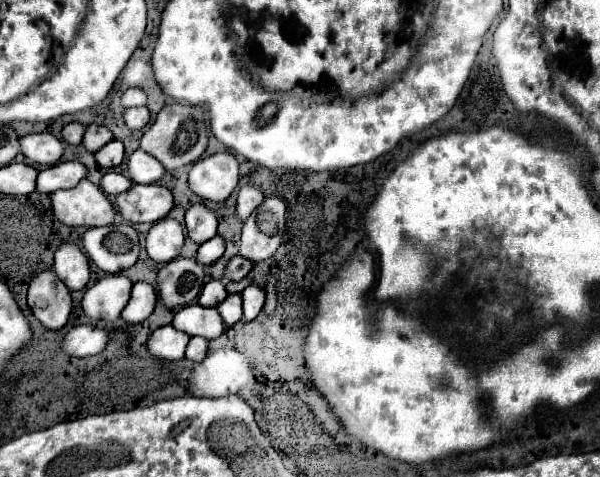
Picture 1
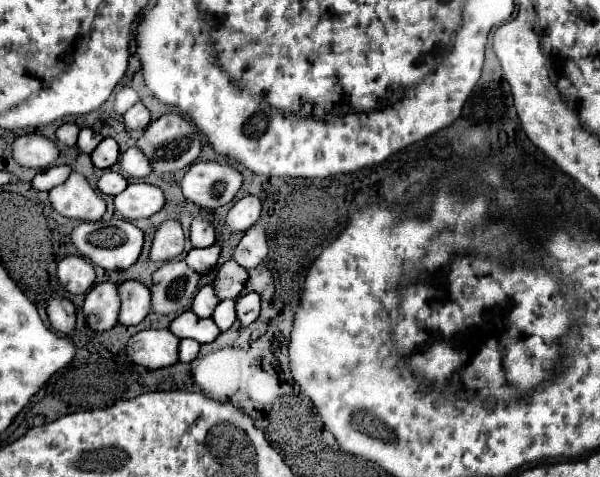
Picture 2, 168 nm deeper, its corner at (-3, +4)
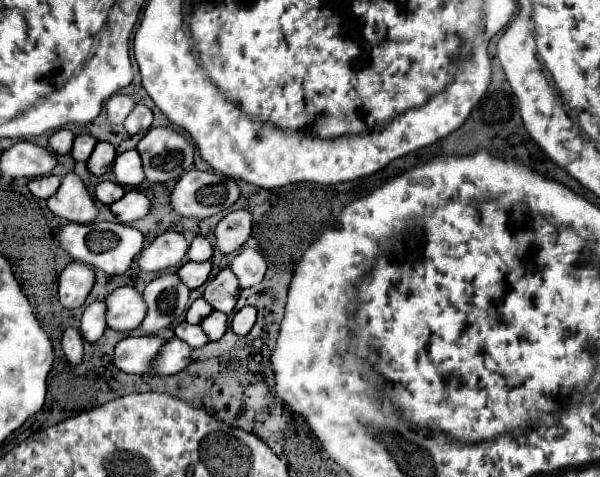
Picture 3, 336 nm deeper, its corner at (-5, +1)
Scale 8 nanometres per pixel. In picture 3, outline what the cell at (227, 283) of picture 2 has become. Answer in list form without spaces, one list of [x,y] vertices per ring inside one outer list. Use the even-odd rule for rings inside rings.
[[[224,268],[212,282],[208,282],[208,286],[204,288],[202,298],[218,312],[230,314],[236,306],[236,300],[240,296],[240,288],[238,288],[238,278],[234,276],[234,272],[230,268]]]

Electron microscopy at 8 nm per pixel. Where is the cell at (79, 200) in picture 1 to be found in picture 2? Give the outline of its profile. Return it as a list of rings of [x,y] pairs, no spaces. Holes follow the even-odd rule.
[[[72,173],[64,185],[54,187],[50,191],[50,203],[60,215],[80,221],[100,221],[106,213],[104,199],[80,173]]]

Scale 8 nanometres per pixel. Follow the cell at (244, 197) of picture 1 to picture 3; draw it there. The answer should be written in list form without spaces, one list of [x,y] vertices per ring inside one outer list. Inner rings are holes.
[[[238,210],[238,212],[230,212],[228,216],[224,216],[214,234],[216,234],[216,248],[222,254],[232,254],[236,250],[242,248],[242,244],[248,240],[252,232],[252,216],[246,210]]]

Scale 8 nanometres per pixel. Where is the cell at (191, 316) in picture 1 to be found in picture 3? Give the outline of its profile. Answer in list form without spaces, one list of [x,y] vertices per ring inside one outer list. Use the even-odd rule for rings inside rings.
[[[180,322],[180,324],[174,328],[174,332],[176,332],[176,336],[178,336],[180,340],[184,340],[190,348],[200,348],[200,346],[204,346],[204,344],[208,342],[204,330],[200,330],[200,326],[192,326],[192,324],[188,324],[188,322]]]

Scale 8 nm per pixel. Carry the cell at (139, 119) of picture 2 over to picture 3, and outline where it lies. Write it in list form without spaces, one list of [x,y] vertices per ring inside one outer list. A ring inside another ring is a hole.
[[[136,104],[134,110],[124,120],[124,128],[128,134],[144,134],[152,126],[152,112],[144,104]]]

